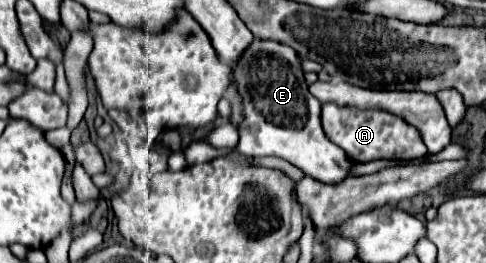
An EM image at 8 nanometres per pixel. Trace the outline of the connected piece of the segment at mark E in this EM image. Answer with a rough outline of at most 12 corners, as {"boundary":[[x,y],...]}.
{"boundary":[[254,39],[232,67],[233,152],[322,183],[352,161],[326,139],[298,53]]}

